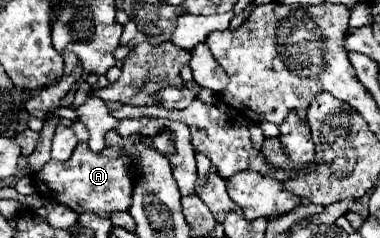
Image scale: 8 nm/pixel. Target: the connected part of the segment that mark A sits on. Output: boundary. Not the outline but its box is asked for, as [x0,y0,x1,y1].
[34,144,132,218]

